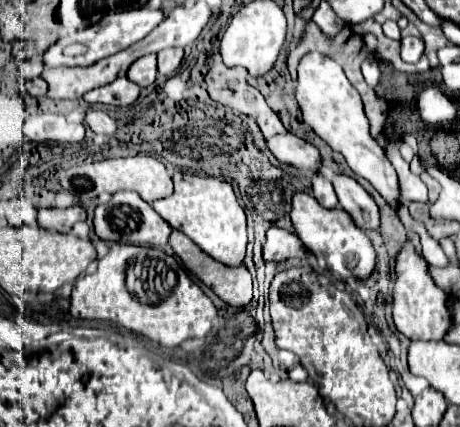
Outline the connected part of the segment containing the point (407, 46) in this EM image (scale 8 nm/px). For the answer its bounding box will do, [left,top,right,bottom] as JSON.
[399,37,423,63]

